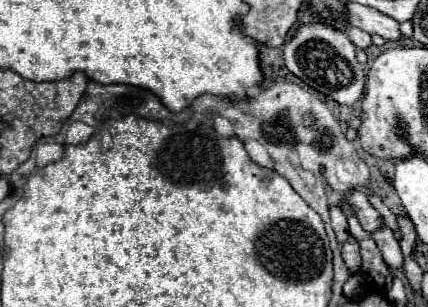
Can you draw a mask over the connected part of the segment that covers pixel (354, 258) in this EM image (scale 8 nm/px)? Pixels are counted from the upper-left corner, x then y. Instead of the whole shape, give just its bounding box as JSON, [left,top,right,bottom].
[343,236,361,274]

